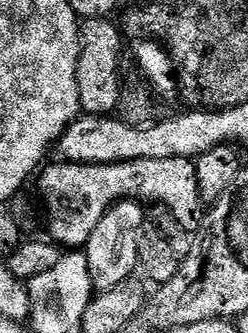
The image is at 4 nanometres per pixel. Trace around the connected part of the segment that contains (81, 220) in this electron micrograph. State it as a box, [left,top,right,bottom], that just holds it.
[39,159,202,248]

